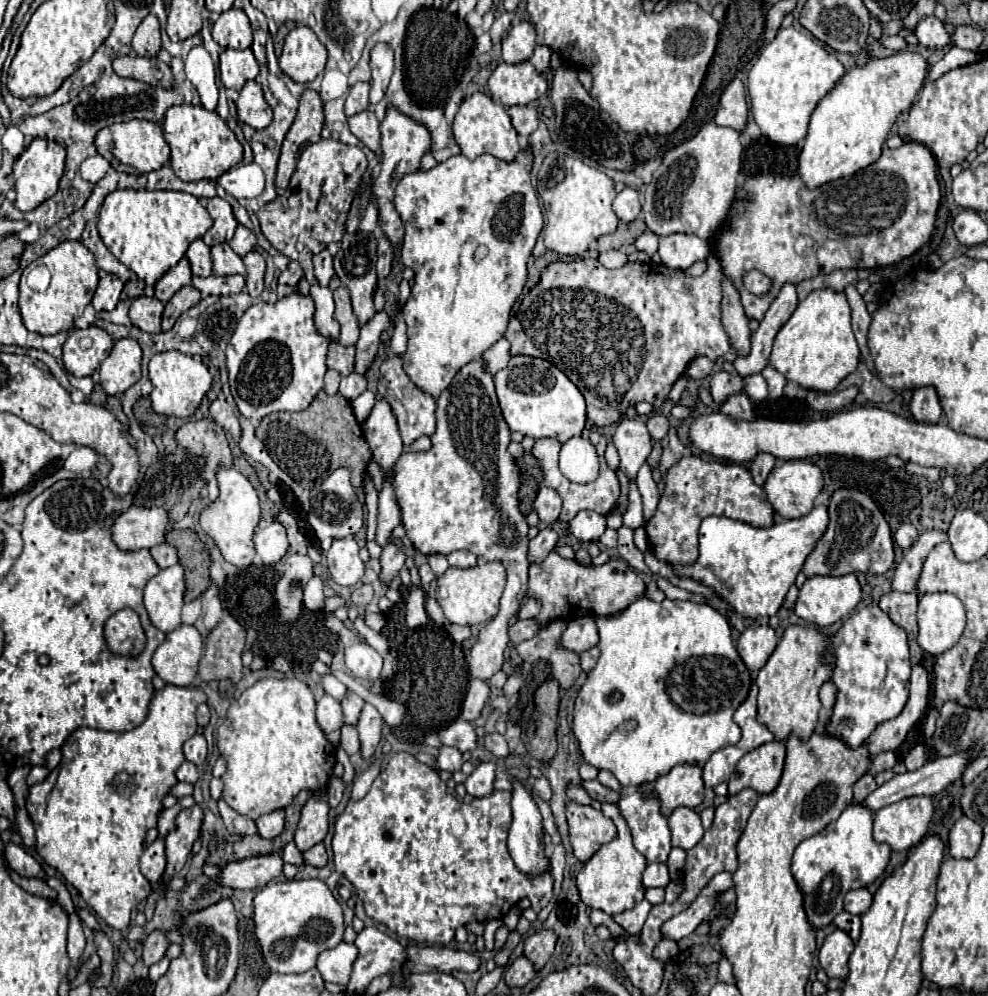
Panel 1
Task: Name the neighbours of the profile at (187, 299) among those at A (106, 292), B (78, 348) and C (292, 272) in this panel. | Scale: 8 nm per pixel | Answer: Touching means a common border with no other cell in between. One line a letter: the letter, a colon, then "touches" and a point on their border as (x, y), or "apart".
A: apart
B: apart
C: apart

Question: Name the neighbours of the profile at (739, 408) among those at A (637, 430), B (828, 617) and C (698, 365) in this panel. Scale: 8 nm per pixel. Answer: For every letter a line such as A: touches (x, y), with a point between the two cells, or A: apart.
A: apart
B: apart
C: apart

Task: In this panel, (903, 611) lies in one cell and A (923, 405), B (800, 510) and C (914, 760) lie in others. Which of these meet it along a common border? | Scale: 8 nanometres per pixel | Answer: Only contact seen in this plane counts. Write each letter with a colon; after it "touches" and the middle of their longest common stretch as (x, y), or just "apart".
A: apart
B: apart
C: apart

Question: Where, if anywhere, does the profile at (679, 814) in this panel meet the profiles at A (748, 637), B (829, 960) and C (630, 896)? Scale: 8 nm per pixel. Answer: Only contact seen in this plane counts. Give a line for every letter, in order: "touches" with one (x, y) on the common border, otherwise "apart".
A: apart
B: apart
C: apart

